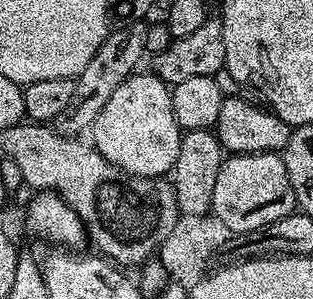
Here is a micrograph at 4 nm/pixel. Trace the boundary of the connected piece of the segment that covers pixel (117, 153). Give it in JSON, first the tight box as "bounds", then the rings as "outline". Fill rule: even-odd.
{"bounds":[91,71,182,179],"outline":[[[138,71],[119,83],[111,99],[107,99],[103,111],[99,111],[99,119],[93,124],[91,141],[106,159],[126,173],[161,179],[172,170],[179,155],[182,132],[175,119],[170,86],[152,71]]]}

